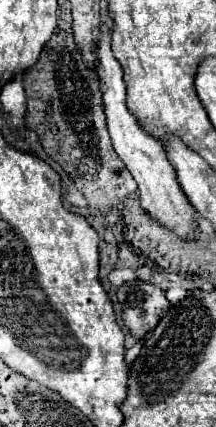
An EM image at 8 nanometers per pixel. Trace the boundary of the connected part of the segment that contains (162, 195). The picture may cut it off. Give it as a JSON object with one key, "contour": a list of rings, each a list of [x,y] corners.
{"contour":[[[106,16],[96,56],[98,56],[98,76],[104,84],[102,100],[104,100],[104,112],[106,112],[112,146],[118,152],[124,166],[128,168],[128,172],[134,176],[134,180],[138,184],[138,192],[140,192],[140,206],[146,210],[146,214],[152,220],[156,220],[158,224],[162,224],[164,228],[168,228],[170,232],[174,232],[178,238],[194,240],[194,234],[198,230],[196,210],[184,198],[182,188],[178,186],[178,180],[174,174],[174,166],[170,166],[162,144],[156,138],[152,138],[150,134],[146,134],[140,128],[138,120],[126,108],[126,84],[122,80],[122,68],[110,50],[110,28],[112,28],[112,20]]]}

